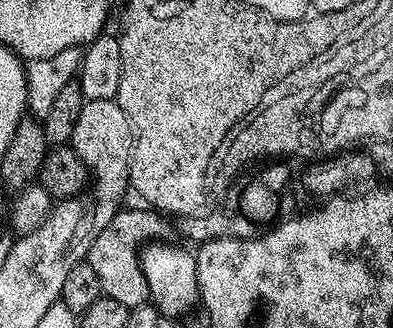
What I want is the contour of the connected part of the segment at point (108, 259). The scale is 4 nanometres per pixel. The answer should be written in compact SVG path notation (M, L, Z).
M125 207L117 212L114 219L92 237L92 245L86 257L86 262L94 266L94 274L98 274L101 293L114 298L114 302L122 302L122 306L129 310L150 300L146 274L140 265L141 251L145 244L167 237L164 235L168 232L168 224L164 221L167 219L159 211L139 207Z

